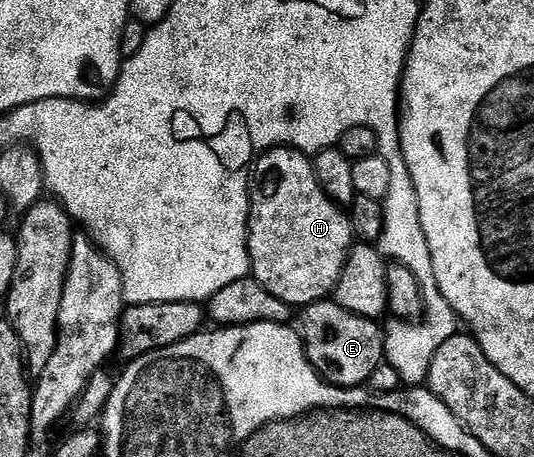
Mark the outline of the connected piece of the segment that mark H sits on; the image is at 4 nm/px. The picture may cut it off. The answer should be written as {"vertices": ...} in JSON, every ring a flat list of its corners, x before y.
{"vertices":[[291,146,269,149,264,159,270,167,270,177,262,188,262,201,256,204,256,236,262,239,262,252,274,259,278,267,278,280,286,288,294,291,298,300,317,302,331,295,338,287,340,278,350,261,350,253,356,244,354,221,346,217,343,209,330,194,326,193,318,181,315,161]]}

